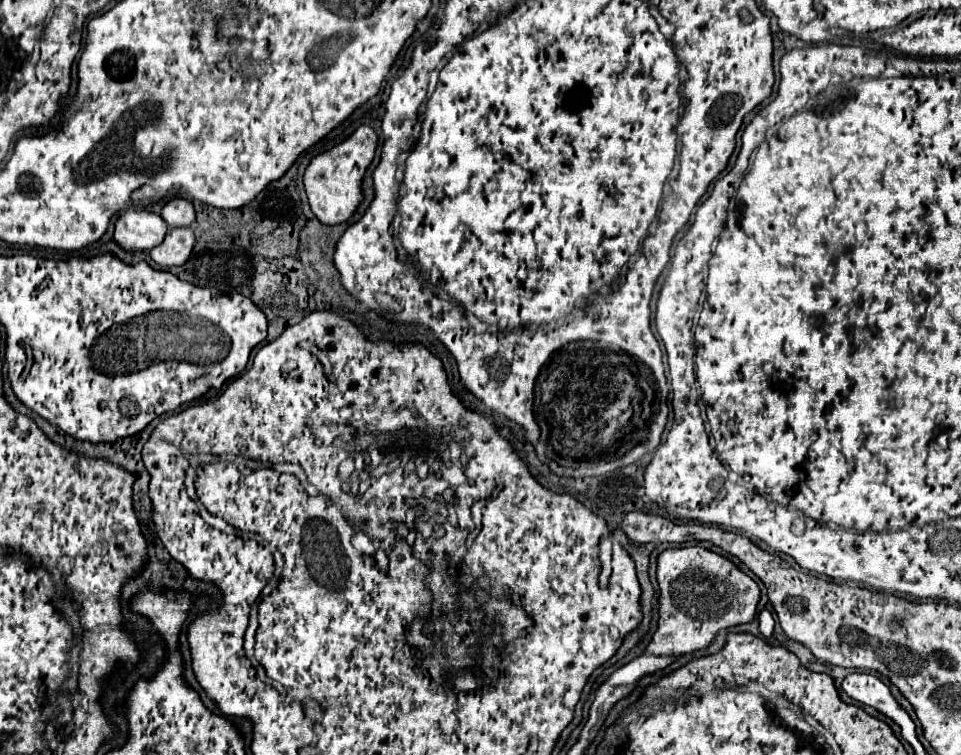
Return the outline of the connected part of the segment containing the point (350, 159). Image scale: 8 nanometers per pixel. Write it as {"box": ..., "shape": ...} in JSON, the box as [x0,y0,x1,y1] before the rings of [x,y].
{"box":[303,126,377,224],"shape":[[[359,126],[341,144],[311,158],[303,176],[303,184],[311,210],[323,224],[339,224],[345,222],[349,216],[353,216],[353,212],[361,202],[361,180],[367,166],[371,164],[371,154],[375,154],[375,148],[377,148],[377,134],[373,132],[373,128]]]}

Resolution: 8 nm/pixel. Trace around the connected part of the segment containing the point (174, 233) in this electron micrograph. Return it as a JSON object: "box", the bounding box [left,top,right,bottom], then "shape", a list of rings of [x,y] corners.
{"box":[149,226,195,266],"shape":[[[187,226],[171,228],[163,242],[155,246],[149,254],[159,266],[181,266],[191,256],[191,250],[195,246],[193,230]]]}

